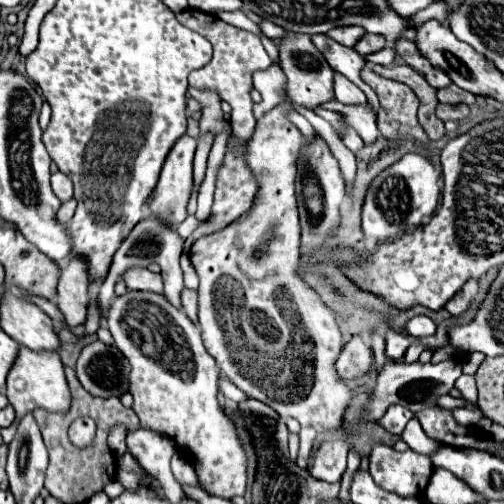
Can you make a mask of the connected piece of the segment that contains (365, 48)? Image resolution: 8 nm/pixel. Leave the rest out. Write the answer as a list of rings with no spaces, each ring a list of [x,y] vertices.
[[[364,33],[362,39],[354,47],[356,47],[356,51],[360,51],[360,55],[368,55],[368,53],[380,51],[384,45],[386,45],[386,41],[384,41],[382,35],[368,35],[368,33]]]

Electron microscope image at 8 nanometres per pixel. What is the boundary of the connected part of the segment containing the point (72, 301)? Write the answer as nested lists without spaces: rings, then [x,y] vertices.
[[[72,257],[60,273],[58,283],[58,309],[62,311],[68,327],[78,327],[86,323],[86,313],[90,305],[88,297],[88,273],[82,257]]]

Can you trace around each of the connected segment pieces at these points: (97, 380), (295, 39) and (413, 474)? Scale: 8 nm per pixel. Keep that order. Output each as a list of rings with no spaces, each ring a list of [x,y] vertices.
[[[94,341],[82,349],[76,375],[90,395],[120,397],[128,391],[130,363],[116,347]]]
[[[284,35],[282,43],[278,45],[278,65],[286,75],[286,95],[306,107],[306,109],[314,109],[316,105],[322,105],[330,99],[334,99],[334,89],[332,89],[332,81],[334,81],[334,71],[330,69],[330,65],[326,63],[324,55],[320,55],[320,51],[312,45],[308,35]]]
[[[376,445],[368,459],[374,483],[402,497],[422,495],[434,471],[426,455],[398,453],[390,445]]]

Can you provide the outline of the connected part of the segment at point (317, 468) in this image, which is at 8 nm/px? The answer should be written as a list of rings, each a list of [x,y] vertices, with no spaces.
[[[332,439],[332,441],[324,441],[312,459],[312,467],[308,469],[308,473],[314,479],[320,481],[340,481],[342,473],[346,471],[346,453],[350,449],[348,441],[340,441],[340,439]]]

